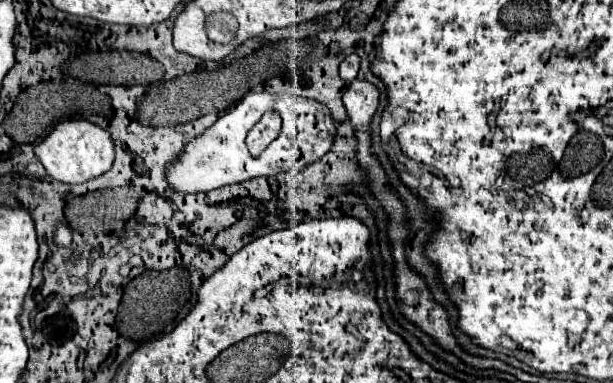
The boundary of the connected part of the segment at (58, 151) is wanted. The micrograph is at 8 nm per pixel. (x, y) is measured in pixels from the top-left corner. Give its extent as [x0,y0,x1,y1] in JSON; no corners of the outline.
[34,120,114,184]

